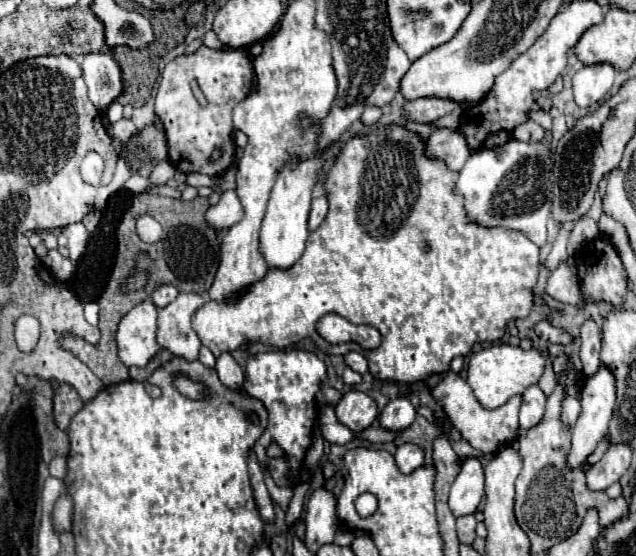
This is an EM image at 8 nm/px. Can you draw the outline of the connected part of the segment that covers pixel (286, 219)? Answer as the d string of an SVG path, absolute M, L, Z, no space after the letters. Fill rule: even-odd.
M313 155L299 163L287 163L277 177L277 185L271 191L267 213L261 225L259 251L265 257L269 269L291 269L305 251L305 241L309 237L307 217L311 207L311 189L317 183L317 173L323 167L319 155Z

